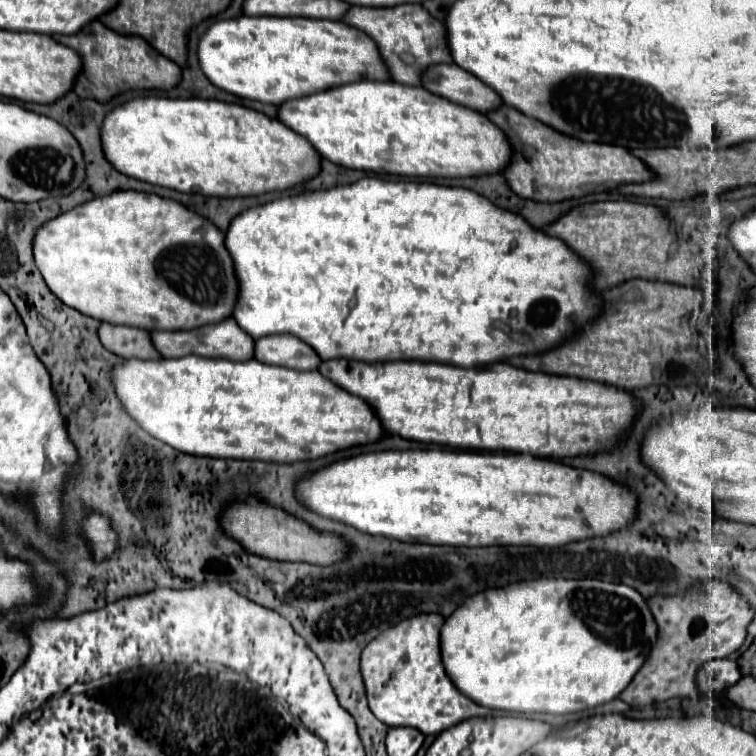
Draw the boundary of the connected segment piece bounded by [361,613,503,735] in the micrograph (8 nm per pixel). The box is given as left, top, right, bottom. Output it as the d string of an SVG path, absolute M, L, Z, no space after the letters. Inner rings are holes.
M421 613L419 617L409 617L409 619L399 621L399 625L385 629L385 633L379 633L379 637L371 639L365 645L365 649L361 653L361 675L363 675L365 689L367 689L369 709L385 725L389 725L389 727L405 725L405 727L419 729L425 735L437 735L437 733L441 733L465 719L471 719L471 717L503 715L501 711L481 707L481 705L473 703L471 699L467 699L465 695L461 695L457 691L457 687L451 683L451 679L447 677L443 663L441 663L441 655L439 655L439 629L441 629L443 621L445 621L443 615L439 615L439 613Z

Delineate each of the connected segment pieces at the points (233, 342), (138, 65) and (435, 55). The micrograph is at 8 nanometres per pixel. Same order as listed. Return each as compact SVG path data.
M233 317L215 323L215 325L203 325L201 329L191 331L153 331L151 333L153 345L157 351L169 359L169 357L185 357L185 355L201 355L211 359L231 359L231 361L249 361L255 355L255 339L247 335Z
M95 21L87 25L77 35L61 35L55 37L59 43L75 49L83 57L83 71L81 71L81 87L83 91L75 91L81 99L95 99L95 101L111 101L111 97L125 93L125 91L141 91L141 89L163 89L169 91L181 81L181 67L171 59L157 53L145 39L141 37L127 37L107 29L103 23Z
M397 5L389 9L375 9L375 7L351 7L343 17L345 23L365 31L375 39L379 51L389 65L393 81L405 85L421 85L421 75L427 67L439 63L453 63L449 43L447 43L447 27L443 21L429 15L423 5Z

